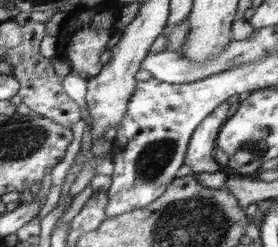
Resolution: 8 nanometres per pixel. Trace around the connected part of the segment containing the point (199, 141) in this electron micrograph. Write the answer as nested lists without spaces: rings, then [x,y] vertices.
[[[221,103],[213,113],[197,127],[189,143],[187,151],[187,164],[193,173],[215,173],[222,170],[221,165],[215,160],[216,138],[221,127],[229,118],[231,104]]]

